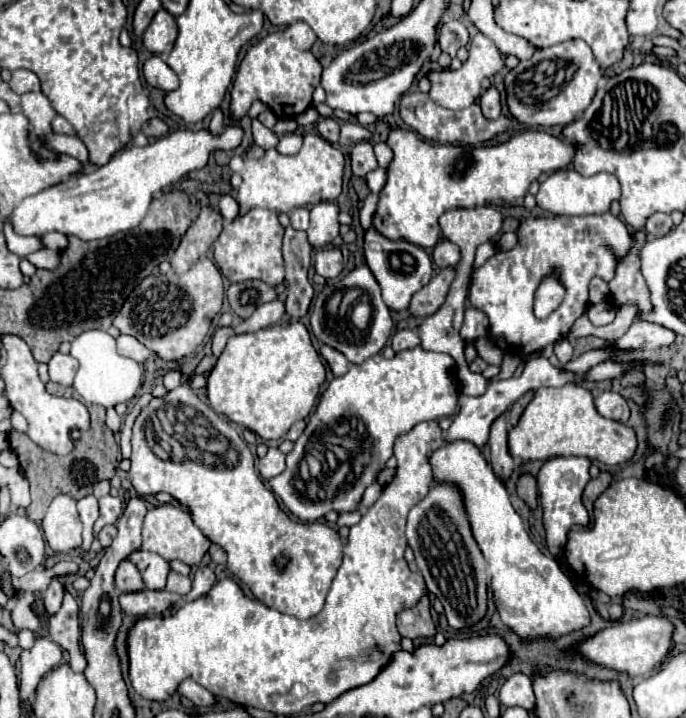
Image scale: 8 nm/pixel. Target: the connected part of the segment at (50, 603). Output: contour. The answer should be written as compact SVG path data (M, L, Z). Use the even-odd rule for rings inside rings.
M53 580L47 592L43 594L43 604L45 604L47 614L49 616L57 614L57 610L61 608L61 602L63 602L63 584L59 580Z

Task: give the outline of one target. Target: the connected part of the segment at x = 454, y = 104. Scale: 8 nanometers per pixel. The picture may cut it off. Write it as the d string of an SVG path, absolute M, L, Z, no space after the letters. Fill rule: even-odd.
M475 34L469 42L469 60L463 62L463 66L459 70L443 70L443 72L431 72L429 80L431 80L431 100L443 108L449 110L461 110L471 106L481 92L481 80L489 78L493 74L497 74L503 68L503 56L497 50L497 46L493 44L493 40L489 40L483 34Z

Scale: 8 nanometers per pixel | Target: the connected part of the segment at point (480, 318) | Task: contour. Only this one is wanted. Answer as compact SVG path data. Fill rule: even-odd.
M467 308L465 310L465 322L461 328L461 336L463 338L479 338L479 336L485 336L487 332L489 332L487 316L481 310Z

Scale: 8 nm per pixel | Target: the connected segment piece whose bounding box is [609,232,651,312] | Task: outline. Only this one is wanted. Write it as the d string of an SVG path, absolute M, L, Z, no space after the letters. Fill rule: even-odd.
M635 232L631 252L627 258L623 258L619 262L615 278L609 282L609 288L611 288L611 298L613 298L615 306L637 304L639 312L649 312L651 310L649 288L639 270L639 248L643 244L645 244L645 234Z

